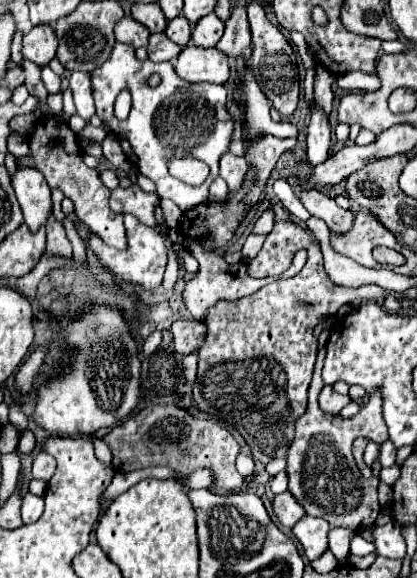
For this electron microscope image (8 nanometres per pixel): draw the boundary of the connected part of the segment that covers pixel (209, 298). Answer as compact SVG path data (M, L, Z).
M185 238L183 244L193 252L193 256L195 256L197 262L199 262L199 274L197 274L195 278L191 278L191 280L187 282L187 286L185 286L185 290L183 290L183 302L185 302L187 310L191 312L191 316L193 316L195 320L203 320L205 314L207 314L207 310L213 308L215 304L223 302L223 300L225 300L225 302L237 302L239 298L251 296L251 294L255 294L259 288L263 288L263 286L267 286L269 282L273 282L273 278L251 278L251 276L247 274L247 264L245 264L245 262L239 262L239 264L231 266L231 264L227 264L219 254L215 254L215 252L205 252L205 250L199 246L199 242L195 242L193 238Z

